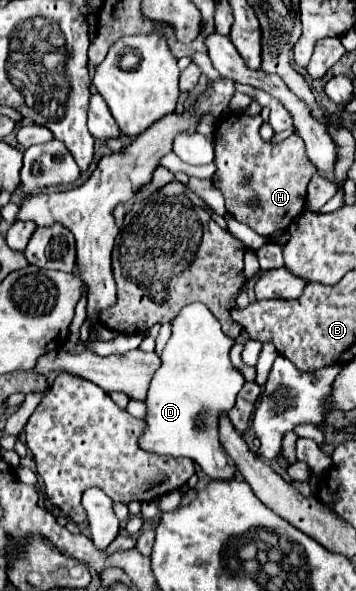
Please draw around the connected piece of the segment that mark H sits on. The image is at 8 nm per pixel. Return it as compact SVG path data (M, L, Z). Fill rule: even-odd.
M227 113L217 119L215 125L215 175L213 185L223 193L227 211L249 227L273 227L253 229L263 237L271 237L275 231L283 231L291 225L291 219L301 215L307 183L315 173L315 167L305 157L303 139L291 135L289 139L273 145L265 143L259 135L263 117Z

